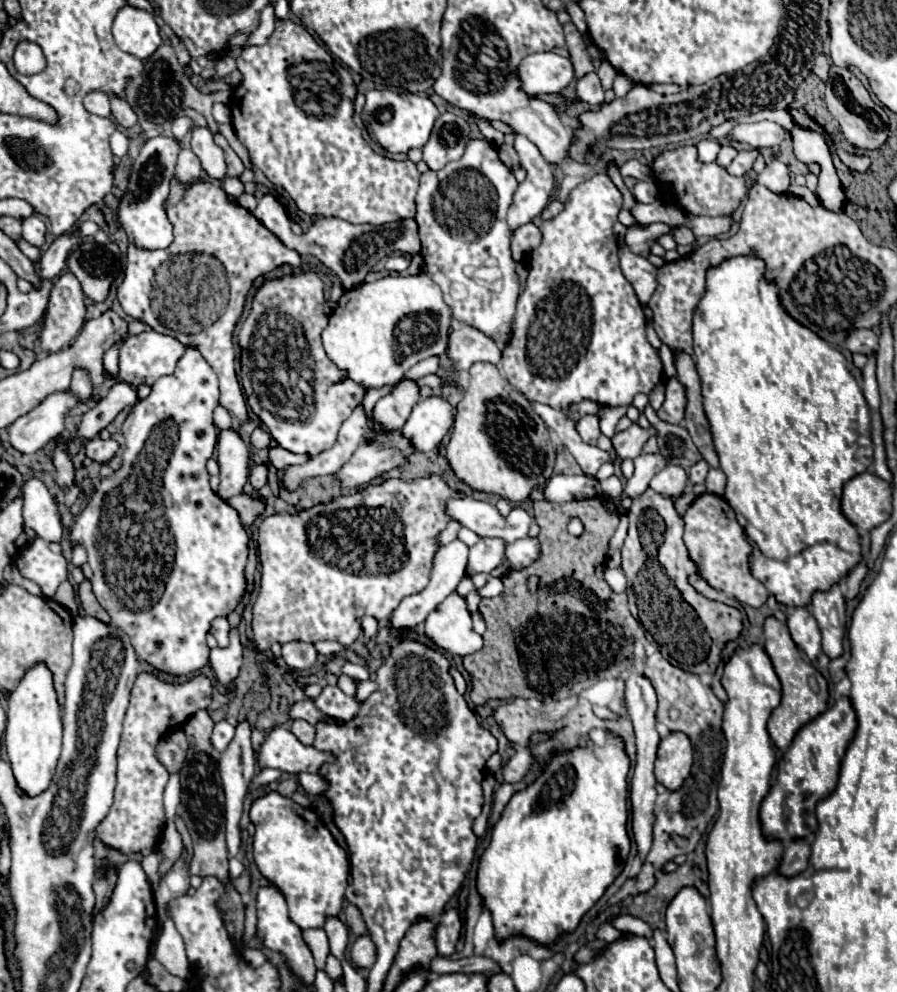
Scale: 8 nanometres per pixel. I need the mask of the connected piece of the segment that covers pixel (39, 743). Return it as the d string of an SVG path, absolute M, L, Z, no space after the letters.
M36 665L28 669L18 689L10 693L4 745L8 751L8 761L12 765L18 789L22 789L22 793L28 797L36 797L42 791L46 791L52 783L60 749L62 749L60 707L58 707L52 677L46 665Z

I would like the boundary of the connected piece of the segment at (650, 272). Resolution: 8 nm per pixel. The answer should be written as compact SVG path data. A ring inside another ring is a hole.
M620 241L620 245L618 245L618 259L620 259L620 269L622 269L624 277L632 283L640 303L646 305L658 287L658 283L656 283L658 269L646 257L638 257L638 255L630 253L630 249L626 249L624 241Z

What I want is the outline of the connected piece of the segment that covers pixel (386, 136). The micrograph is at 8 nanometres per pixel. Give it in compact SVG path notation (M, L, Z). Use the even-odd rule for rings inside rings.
M390 89L384 91L370 91L366 95L366 105L364 105L364 123L370 135L376 137L376 141L384 147L390 149L392 153L406 153L412 147L422 147L432 131L432 125L438 117L436 105L426 97L426 95L414 95L408 91L396 93Z

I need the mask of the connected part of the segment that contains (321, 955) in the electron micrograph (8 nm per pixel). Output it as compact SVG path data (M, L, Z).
M306 929L306 931L302 931L302 937L304 937L306 945L310 947L310 951L314 955L316 967L324 969L326 957L330 953L330 949L328 949L328 937L326 937L324 929Z

